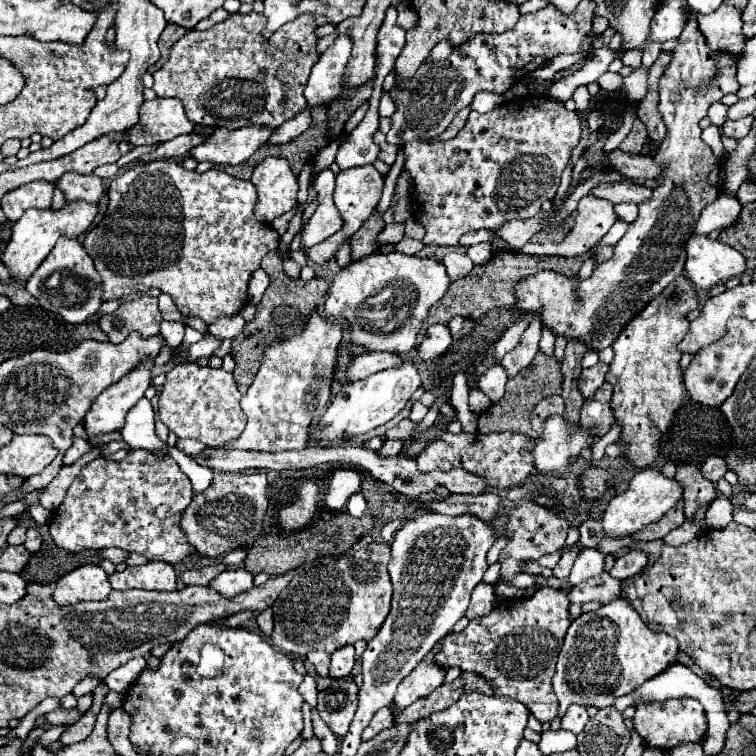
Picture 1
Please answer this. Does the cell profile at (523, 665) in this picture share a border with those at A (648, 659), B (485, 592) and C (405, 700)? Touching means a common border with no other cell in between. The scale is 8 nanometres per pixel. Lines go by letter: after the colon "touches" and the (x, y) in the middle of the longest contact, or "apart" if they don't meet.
A: touches (554, 669)
B: touches (485, 614)
C: touches (436, 663)

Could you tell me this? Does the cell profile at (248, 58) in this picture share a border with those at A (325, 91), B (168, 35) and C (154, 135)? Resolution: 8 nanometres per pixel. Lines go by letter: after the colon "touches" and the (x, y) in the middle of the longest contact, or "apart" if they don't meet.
A: touches (307, 80)
B: touches (173, 44)
C: touches (182, 104)

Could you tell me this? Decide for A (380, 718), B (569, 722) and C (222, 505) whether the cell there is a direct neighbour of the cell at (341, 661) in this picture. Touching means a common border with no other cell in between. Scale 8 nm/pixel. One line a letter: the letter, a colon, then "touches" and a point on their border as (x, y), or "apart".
A: apart
B: apart
C: apart

